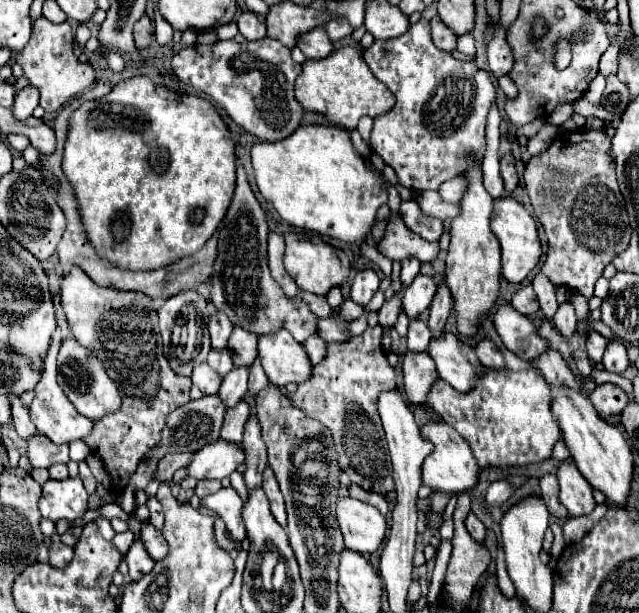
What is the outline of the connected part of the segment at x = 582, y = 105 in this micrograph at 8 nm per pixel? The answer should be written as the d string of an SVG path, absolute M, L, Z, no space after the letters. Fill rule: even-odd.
M584 97L579 98L577 101L572 103L573 112L588 117L597 117L608 122L613 121L615 118L621 118L622 115L619 113L609 113L606 109L603 109L601 105L593 105L588 102Z

